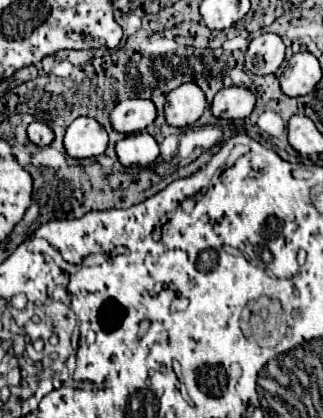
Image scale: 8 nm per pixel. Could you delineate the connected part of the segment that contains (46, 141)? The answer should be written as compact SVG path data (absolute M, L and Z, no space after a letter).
M33 122L33 124L29 124L27 134L29 134L31 142L37 144L37 146L49 146L49 144L53 142L53 138L55 138L53 130L51 130L47 124L43 124L43 122Z

